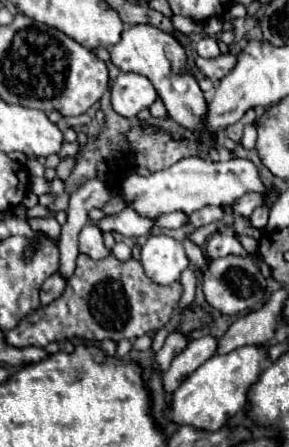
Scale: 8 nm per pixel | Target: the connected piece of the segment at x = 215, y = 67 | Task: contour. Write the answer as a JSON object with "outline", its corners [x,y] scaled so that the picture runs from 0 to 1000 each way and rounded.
{"outline":[[[765,121],[744,134],[709,134],[709,130],[682,130],[682,148],[696,152],[696,161],[737,179],[758,183],[779,166],[792,166],[813,148],[820,148],[820,125],[806,121]]]}

